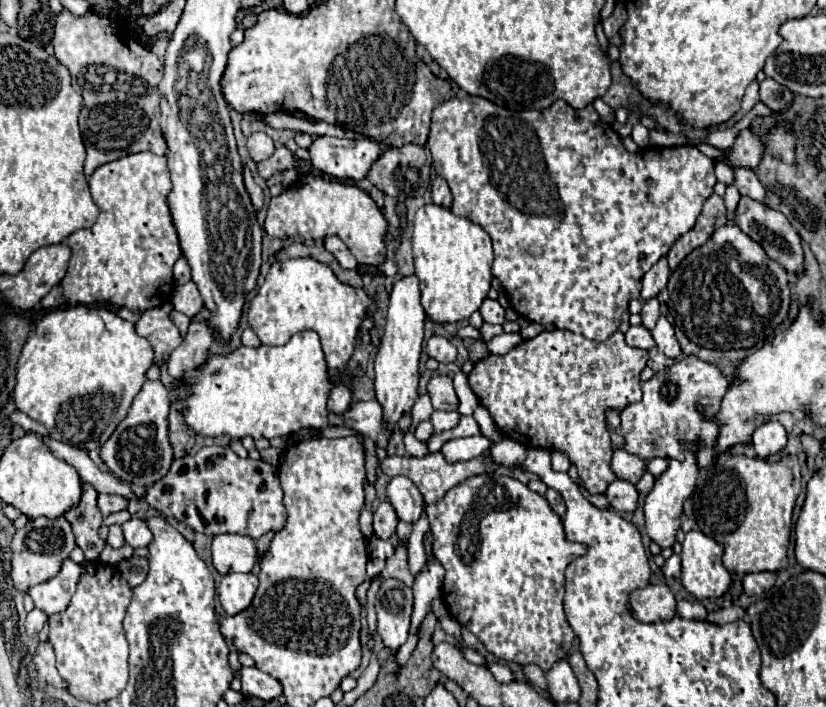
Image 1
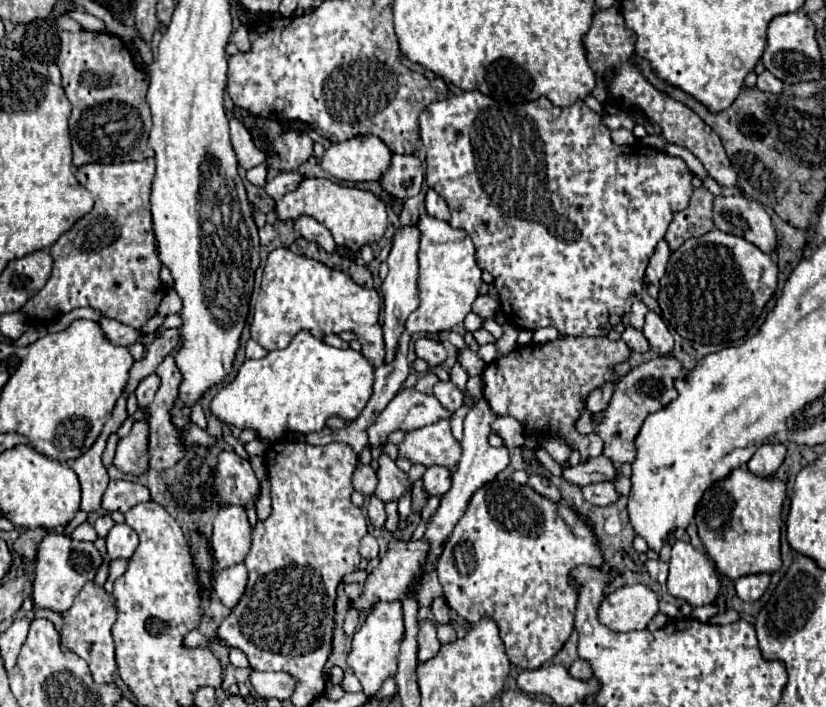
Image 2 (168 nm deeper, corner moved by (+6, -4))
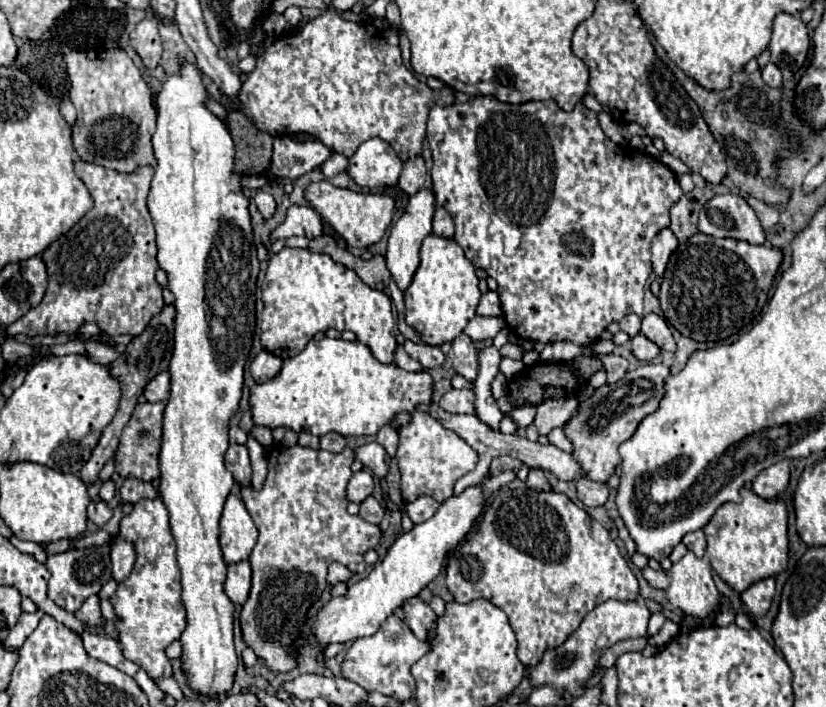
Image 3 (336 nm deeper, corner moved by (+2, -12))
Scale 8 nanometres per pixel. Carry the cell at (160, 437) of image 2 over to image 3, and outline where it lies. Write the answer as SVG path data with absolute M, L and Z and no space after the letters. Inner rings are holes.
M167 401L159 403L138 403L135 407L135 414L131 416L123 436L121 444L115 454L115 464L117 472L121 478L139 478L139 480L159 480L159 450L161 450L162 428L163 428L163 410Z

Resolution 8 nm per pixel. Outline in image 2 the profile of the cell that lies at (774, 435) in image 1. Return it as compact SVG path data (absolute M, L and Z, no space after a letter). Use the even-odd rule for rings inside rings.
M763 444L755 454L753 458L749 460L749 470L755 474L755 476L761 476L761 478L769 478L773 476L779 466L783 464L783 458L785 458L785 446L783 444Z

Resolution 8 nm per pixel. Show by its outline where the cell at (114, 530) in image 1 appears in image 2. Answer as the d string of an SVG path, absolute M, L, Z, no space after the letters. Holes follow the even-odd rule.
M101 514L97 520L95 520L95 530L97 530L97 534L101 536L101 538L105 538L107 534L109 534L109 530L113 528L113 518L109 516L109 514Z

